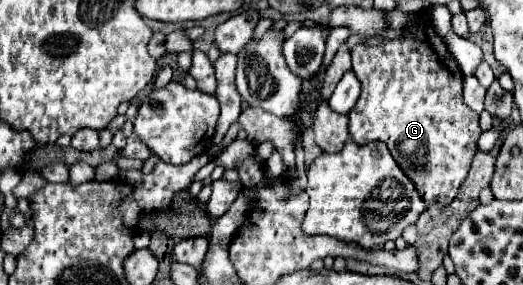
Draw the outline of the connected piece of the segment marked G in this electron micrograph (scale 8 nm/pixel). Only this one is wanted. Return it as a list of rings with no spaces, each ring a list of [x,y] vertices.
[[[418,20],[410,24],[404,36],[398,40],[388,40],[380,46],[352,48],[352,70],[362,84],[362,94],[354,110],[348,114],[350,138],[360,146],[372,140],[386,142],[398,166],[418,188],[422,200],[426,204],[448,206],[468,176],[482,130],[478,126],[478,114],[462,102],[462,72],[448,52],[444,40],[434,32],[432,26],[428,36],[428,20]]]

